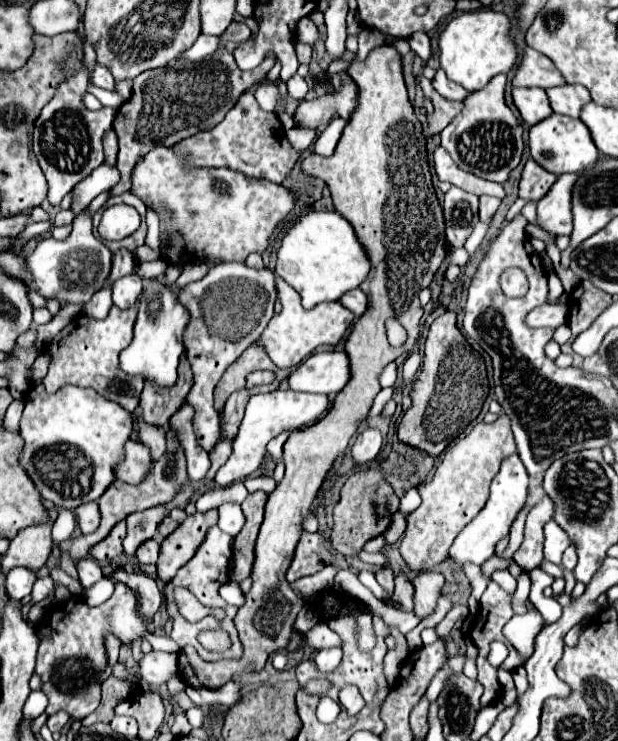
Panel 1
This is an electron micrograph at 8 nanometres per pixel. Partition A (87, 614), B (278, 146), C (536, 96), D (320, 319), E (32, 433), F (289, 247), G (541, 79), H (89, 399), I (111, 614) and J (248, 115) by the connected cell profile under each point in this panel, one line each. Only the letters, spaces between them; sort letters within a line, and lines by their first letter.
A I
B J
C
D
E H
F
G

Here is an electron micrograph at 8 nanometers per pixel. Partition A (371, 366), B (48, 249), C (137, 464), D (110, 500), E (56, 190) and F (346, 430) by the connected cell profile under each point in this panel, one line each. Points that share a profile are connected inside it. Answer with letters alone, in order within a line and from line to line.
A F
B
C
D
E

